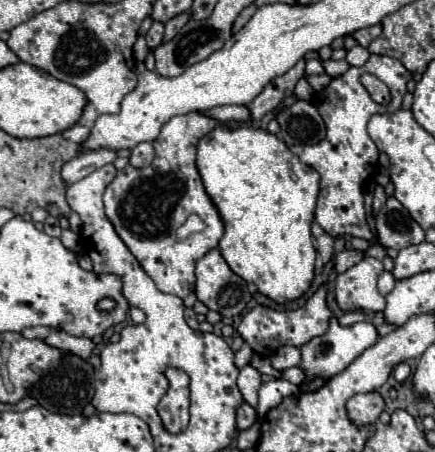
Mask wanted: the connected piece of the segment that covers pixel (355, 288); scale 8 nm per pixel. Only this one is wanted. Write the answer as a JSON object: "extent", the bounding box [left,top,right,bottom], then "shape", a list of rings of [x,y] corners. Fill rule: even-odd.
{"extent":[335,258,385,312],"shape":[[[363,258],[335,280],[335,300],[343,312],[367,310],[381,312],[385,308],[383,296],[377,292],[377,278],[383,272],[383,264],[377,258]]]}

